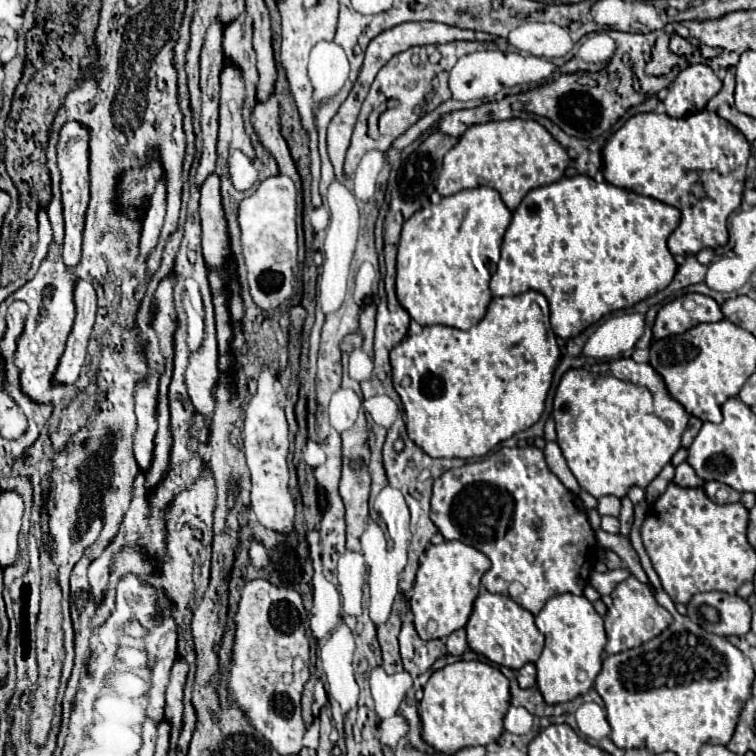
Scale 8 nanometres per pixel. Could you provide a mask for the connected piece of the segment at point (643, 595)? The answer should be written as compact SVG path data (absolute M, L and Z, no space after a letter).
M634 576L620 582L612 590L610 598L612 598L612 604L604 616L606 632L610 628L610 640L606 644L606 654L618 654L618 652L636 648L636 646L652 640L654 636L658 636L672 622L672 614L654 600L650 586L638 582Z

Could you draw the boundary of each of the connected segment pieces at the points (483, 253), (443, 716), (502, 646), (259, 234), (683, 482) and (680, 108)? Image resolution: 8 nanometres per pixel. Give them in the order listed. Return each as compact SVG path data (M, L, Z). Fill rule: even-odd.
M486 186L460 190L458 194L442 198L440 204L432 204L430 208L422 208L412 214L412 218L402 226L396 260L396 296L410 318L420 326L444 324L458 330L470 330L476 326L484 318L486 308L492 300L488 282L496 272L496 264L500 260L500 244L510 220L512 212L506 208L500 194Z
M478 660L448 664L436 670L424 686L424 698L420 700L422 738L444 754L452 754L464 746L486 746L500 738L508 706L508 678L498 668Z
M482 590L474 602L474 610L466 624L466 632L468 644L474 652L512 670L518 670L528 662L536 662L544 648L544 636L536 628L532 612L516 604L506 594L492 594Z
M272 176L260 182L256 192L248 196L238 210L242 230L242 250L248 268L250 294L258 308L270 310L292 296L296 252L296 188L288 176Z
M682 462L676 468L676 476L672 482L680 488L702 488L704 486L704 482L694 474L694 470L688 466L688 462Z
M694 64L682 70L668 88L668 96L664 98L666 114L672 118L682 118L686 114L694 114L704 110L708 100L718 94L722 88L716 72L706 64Z

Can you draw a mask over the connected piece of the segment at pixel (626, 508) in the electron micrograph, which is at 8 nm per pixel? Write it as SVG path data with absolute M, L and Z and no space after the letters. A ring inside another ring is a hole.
M630 498L622 500L622 510L620 510L618 520L620 520L620 532L628 536L630 534L630 526L634 522L634 504L630 502Z

